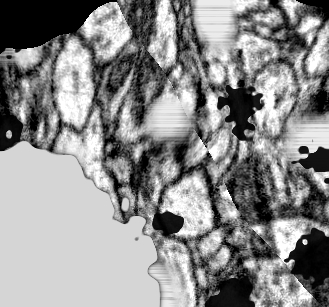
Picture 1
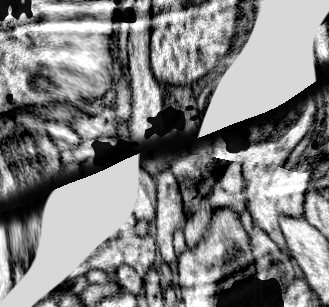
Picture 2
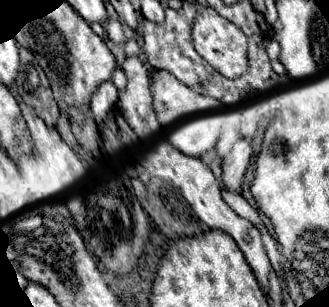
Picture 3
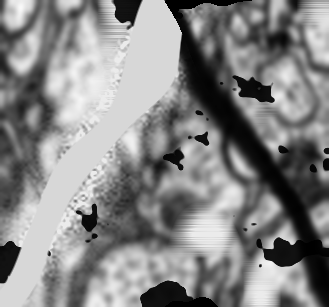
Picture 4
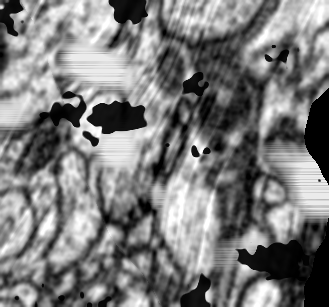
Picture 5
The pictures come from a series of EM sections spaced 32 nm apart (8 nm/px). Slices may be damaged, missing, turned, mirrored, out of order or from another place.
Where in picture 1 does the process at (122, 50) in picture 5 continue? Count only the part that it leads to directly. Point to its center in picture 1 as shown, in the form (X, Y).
(215, 264)

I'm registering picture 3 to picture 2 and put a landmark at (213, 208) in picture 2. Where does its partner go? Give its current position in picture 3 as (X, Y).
(92, 130)

